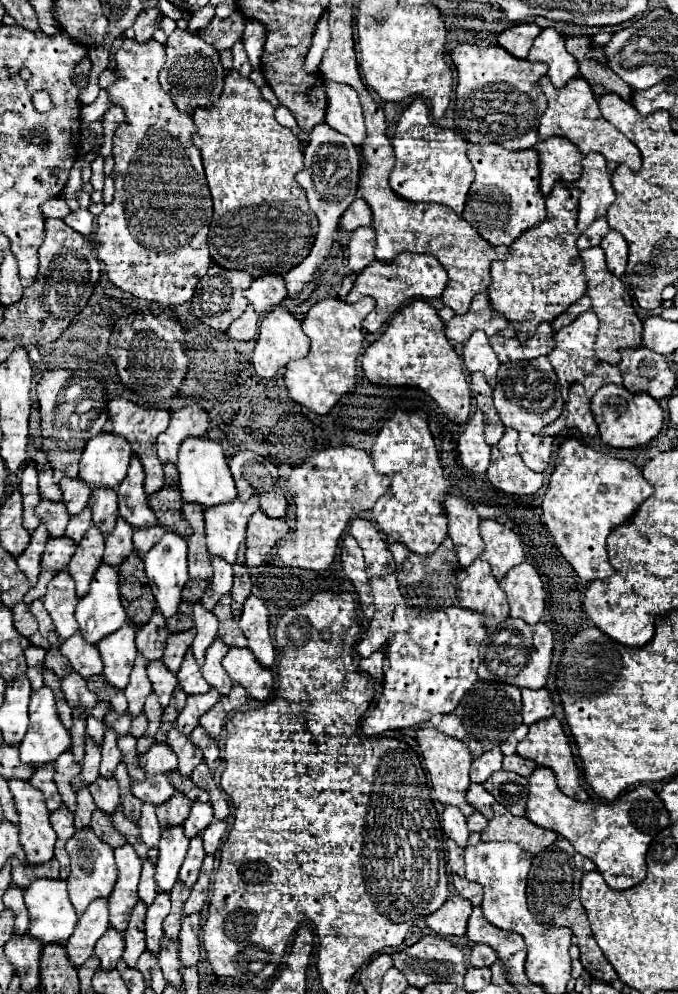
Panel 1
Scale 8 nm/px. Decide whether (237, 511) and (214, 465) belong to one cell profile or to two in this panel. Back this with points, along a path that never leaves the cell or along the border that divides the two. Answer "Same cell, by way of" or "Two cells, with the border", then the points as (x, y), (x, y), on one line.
Two cells, with the border (204, 509), (210, 508), (211, 506), (220, 506), (221, 504), (232, 502), (233, 500), (236, 500), (238, 497)

